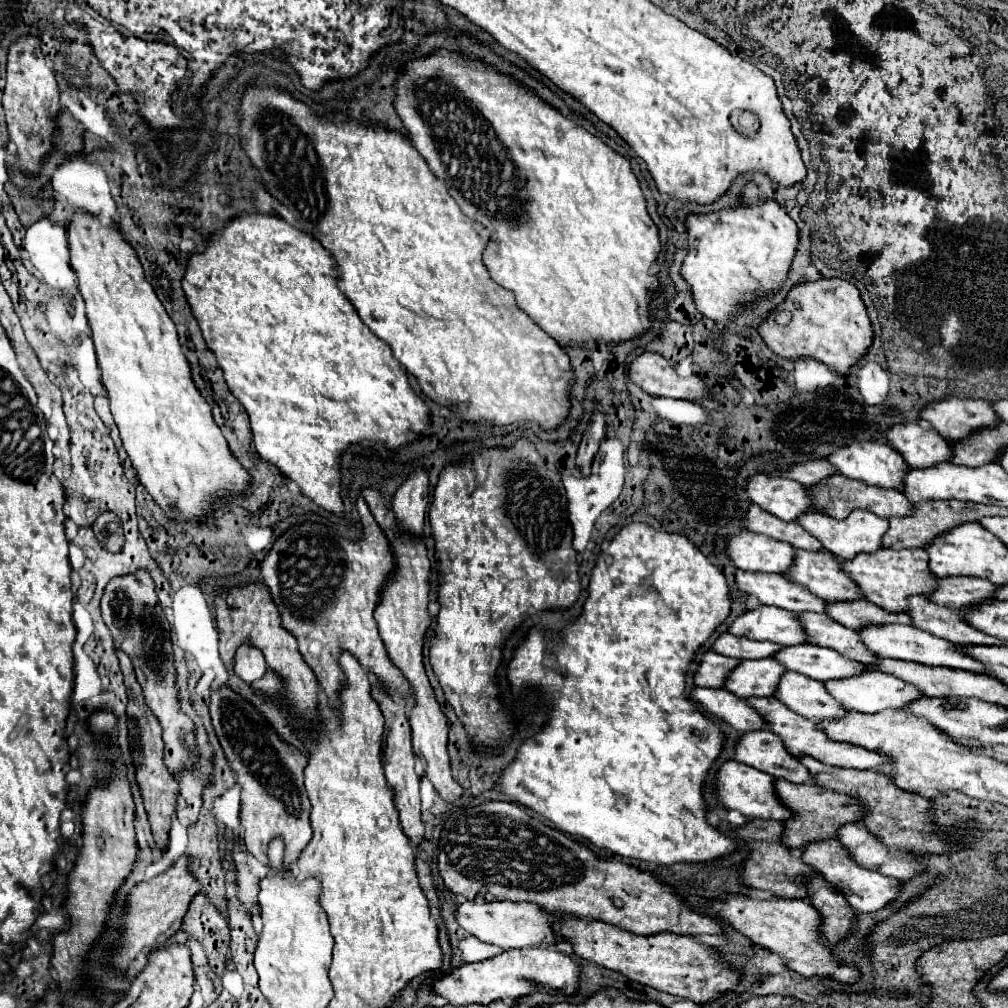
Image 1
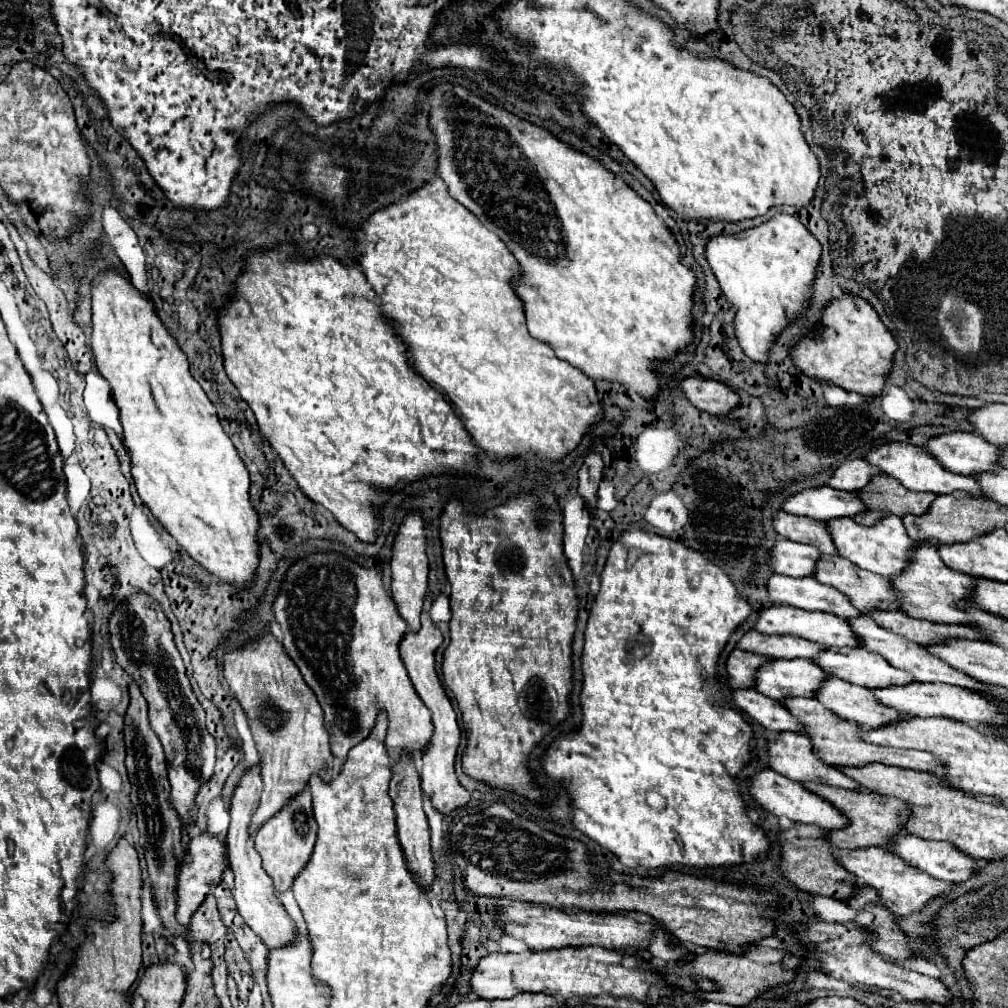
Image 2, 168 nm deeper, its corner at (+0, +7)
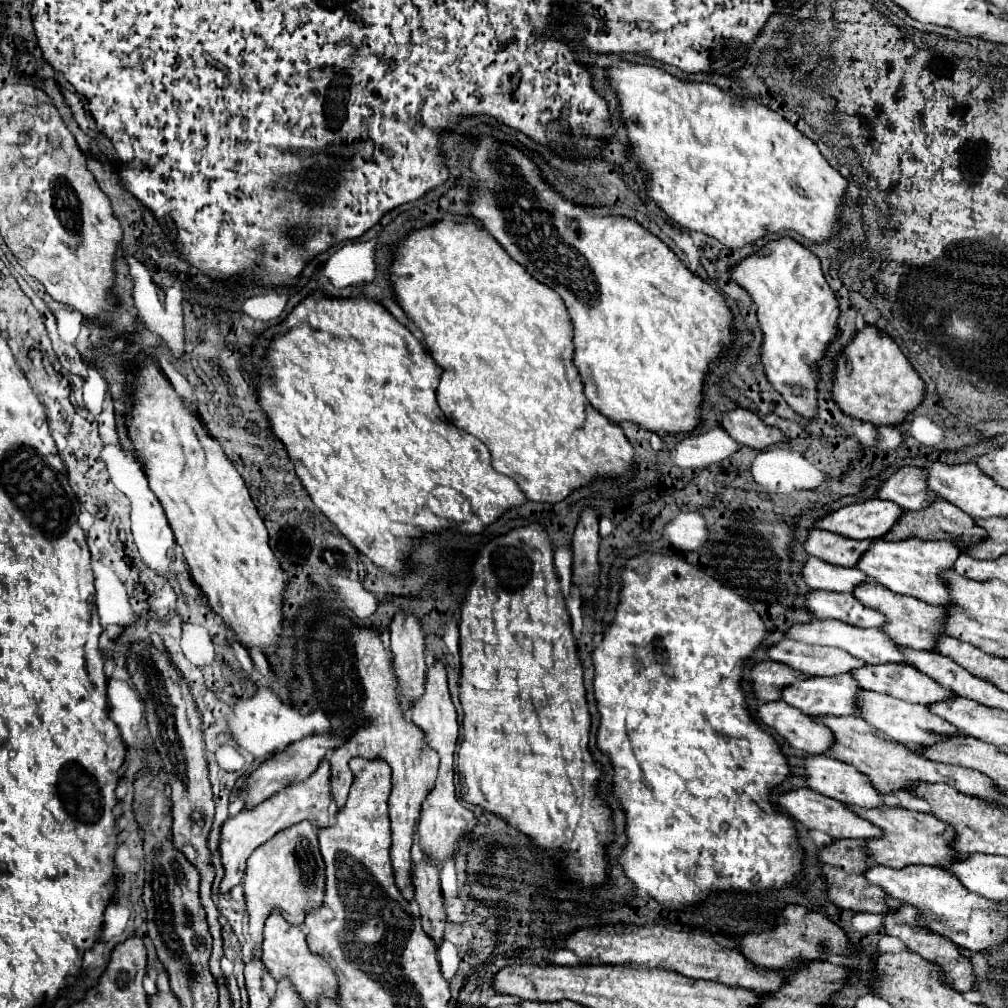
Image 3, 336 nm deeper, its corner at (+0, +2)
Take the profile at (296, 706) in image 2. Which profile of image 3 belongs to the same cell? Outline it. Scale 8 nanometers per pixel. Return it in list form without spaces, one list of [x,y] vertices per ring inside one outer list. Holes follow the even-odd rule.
[[[324,758],[316,772],[312,772],[306,780],[290,784],[284,790],[272,794],[272,798],[264,800],[260,806],[242,810],[238,816],[228,818],[222,824],[220,830],[220,854],[222,854],[222,866],[224,866],[224,878],[220,882],[220,892],[226,894],[230,892],[236,884],[240,884],[242,874],[246,870],[246,860],[248,856],[264,844],[268,838],[278,834],[284,828],[290,828],[292,824],[298,824],[302,820],[310,820],[316,828],[328,826],[328,806],[330,806],[332,794],[330,794],[330,762]]]

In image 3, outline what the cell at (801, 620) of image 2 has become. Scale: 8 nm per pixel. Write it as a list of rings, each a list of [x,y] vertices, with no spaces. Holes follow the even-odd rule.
[[[812,620],[806,624],[792,624],[786,632],[784,638],[792,638],[796,642],[808,642],[808,644],[818,644],[818,646],[834,646],[840,650],[846,650],[848,654],[852,654],[854,658],[860,658],[866,664],[882,664],[882,662],[906,662],[902,658],[902,654],[896,648],[896,642],[890,640],[886,634],[882,634],[878,628],[872,630],[856,630],[856,626],[848,626],[844,622],[836,622],[836,620]]]

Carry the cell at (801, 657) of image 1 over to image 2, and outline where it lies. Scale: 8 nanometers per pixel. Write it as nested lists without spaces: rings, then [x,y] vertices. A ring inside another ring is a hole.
[[[830,649],[828,653],[820,653],[816,657],[832,677],[840,677],[848,683],[868,687],[868,689],[884,689],[884,687],[900,687],[910,685],[916,679],[892,667],[884,657],[868,649]]]

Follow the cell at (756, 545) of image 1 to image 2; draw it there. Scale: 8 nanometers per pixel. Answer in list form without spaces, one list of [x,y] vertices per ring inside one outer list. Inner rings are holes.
[[[778,539],[772,549],[772,571],[788,577],[808,577],[816,573],[816,563],[820,557],[822,553],[812,545]]]

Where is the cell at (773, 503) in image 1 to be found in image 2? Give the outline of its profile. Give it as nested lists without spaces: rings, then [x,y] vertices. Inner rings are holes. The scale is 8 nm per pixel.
[[[832,487],[806,489],[784,503],[784,511],[792,515],[806,515],[818,521],[830,521],[838,517],[856,517],[866,507],[858,493],[838,491]]]

